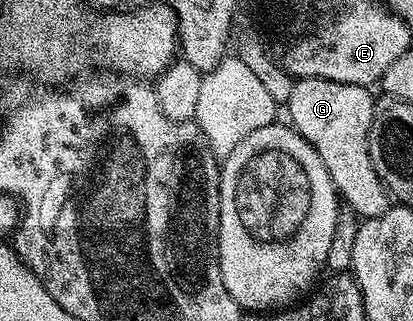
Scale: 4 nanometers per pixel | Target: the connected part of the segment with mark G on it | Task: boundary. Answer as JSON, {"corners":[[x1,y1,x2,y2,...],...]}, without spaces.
{"corners":[[298,78,291,84,292,91,286,98,286,104,290,108,291,127,316,149,318,156,322,156,322,164,326,164,326,172,330,172,330,180,336,185,337,195,342,199,343,205,361,219,382,216,382,212,394,205,394,199,382,184,378,172,374,172,374,164,370,160,368,137,374,113,373,91,367,86,338,84,334,80,317,78]]}

